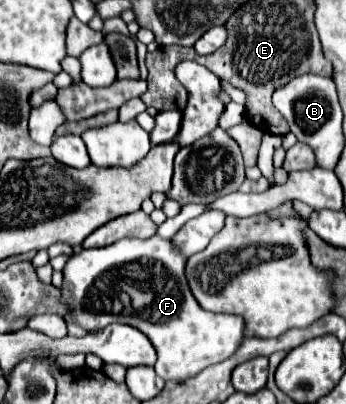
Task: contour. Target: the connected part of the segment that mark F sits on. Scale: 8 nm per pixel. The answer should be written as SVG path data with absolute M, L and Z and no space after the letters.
M152 236L148 240L124 238L104 248L90 248L70 254L62 270L64 280L60 286L60 302L68 308L68 314L64 316L68 336L84 336L90 332L98 332L114 322L130 324L142 330L154 344L158 352L158 362L154 366L156 374L164 380L174 382L192 378L204 368L230 358L238 350L238 344L242 344L244 340L244 318L234 314L214 314L202 310L196 298L190 294L184 276L184 264L186 258L182 258L176 252L170 240L162 240L160 236Z

